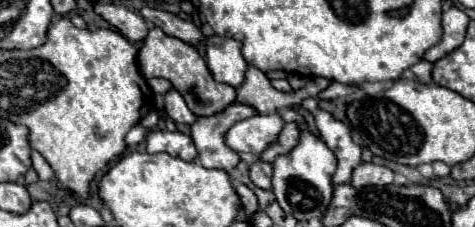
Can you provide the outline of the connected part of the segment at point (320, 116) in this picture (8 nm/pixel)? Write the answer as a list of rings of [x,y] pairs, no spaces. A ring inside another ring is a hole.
[[[307,98],[301,105],[307,112],[311,112],[311,116],[315,118],[315,124],[319,128],[319,134],[323,138],[323,142],[335,152],[337,156],[337,170],[331,178],[333,184],[345,184],[351,180],[351,172],[361,164],[361,146],[357,146],[351,140],[351,132],[349,128],[335,120],[329,112],[319,110],[317,108],[317,99]]]

